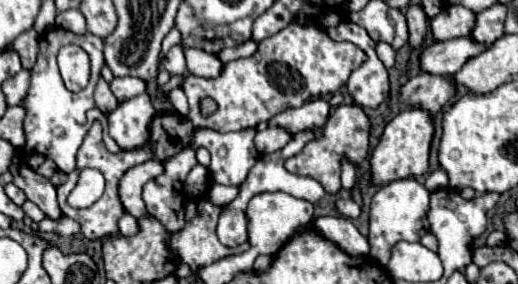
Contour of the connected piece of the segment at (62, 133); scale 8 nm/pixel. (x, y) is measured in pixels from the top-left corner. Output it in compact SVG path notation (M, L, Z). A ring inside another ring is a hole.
M53 29L49 33L45 33L39 39L39 55L37 55L37 63L31 71L31 87L27 97L23 99L23 107L25 107L25 153L39 153L45 155L47 159L51 159L59 171L63 173L71 173L75 169L75 155L87 135L91 125L95 121L99 121L103 127L103 142L110 153L117 153L119 145L112 140L108 133L108 120L106 114L102 113L95 107L93 101L93 89L97 85L101 67L103 67L103 39L91 35L91 37L83 37L83 35L75 35L71 31L65 29ZM63 43L77 43L79 47L83 47L89 53L91 59L91 77L89 77L89 85L79 91L79 93L71 93L67 91L59 69L57 69L57 51Z

